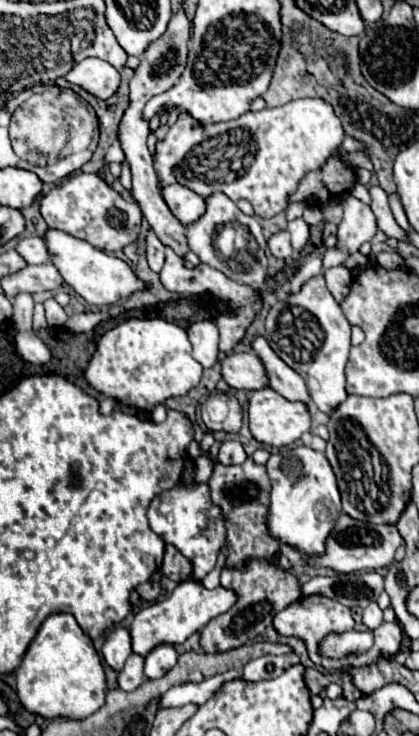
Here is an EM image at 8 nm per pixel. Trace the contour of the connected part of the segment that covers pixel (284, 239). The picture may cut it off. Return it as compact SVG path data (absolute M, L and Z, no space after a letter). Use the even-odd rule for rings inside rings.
M288 231L274 233L274 235L268 239L268 247L270 247L270 251L272 251L274 257L278 257L278 259L288 259L288 257L292 255L290 233L288 233Z

